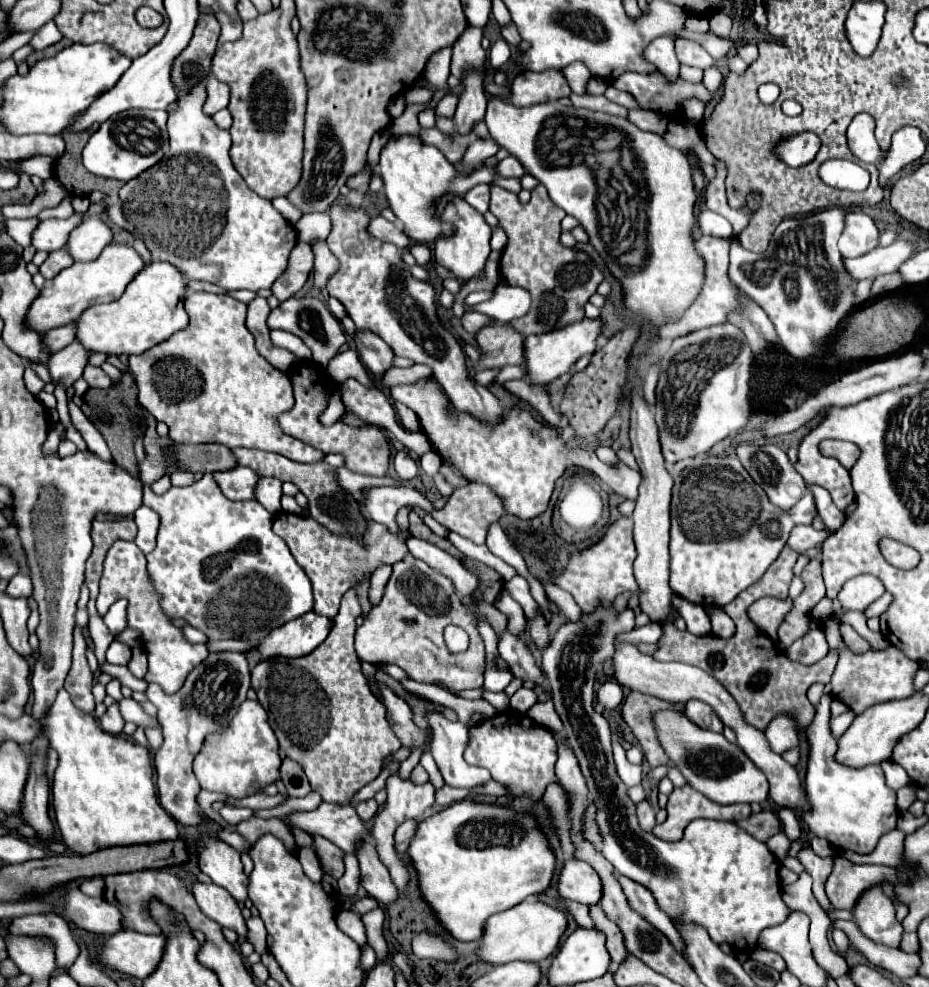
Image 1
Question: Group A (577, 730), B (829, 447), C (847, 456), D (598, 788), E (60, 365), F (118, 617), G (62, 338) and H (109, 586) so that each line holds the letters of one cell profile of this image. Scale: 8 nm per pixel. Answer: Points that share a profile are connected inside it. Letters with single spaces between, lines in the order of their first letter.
A D
B C
E
F
G
H

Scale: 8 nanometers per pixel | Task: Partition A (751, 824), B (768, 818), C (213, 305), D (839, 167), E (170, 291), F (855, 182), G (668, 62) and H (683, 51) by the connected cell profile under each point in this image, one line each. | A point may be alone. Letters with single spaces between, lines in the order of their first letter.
A B
C
D F
E
G
H

